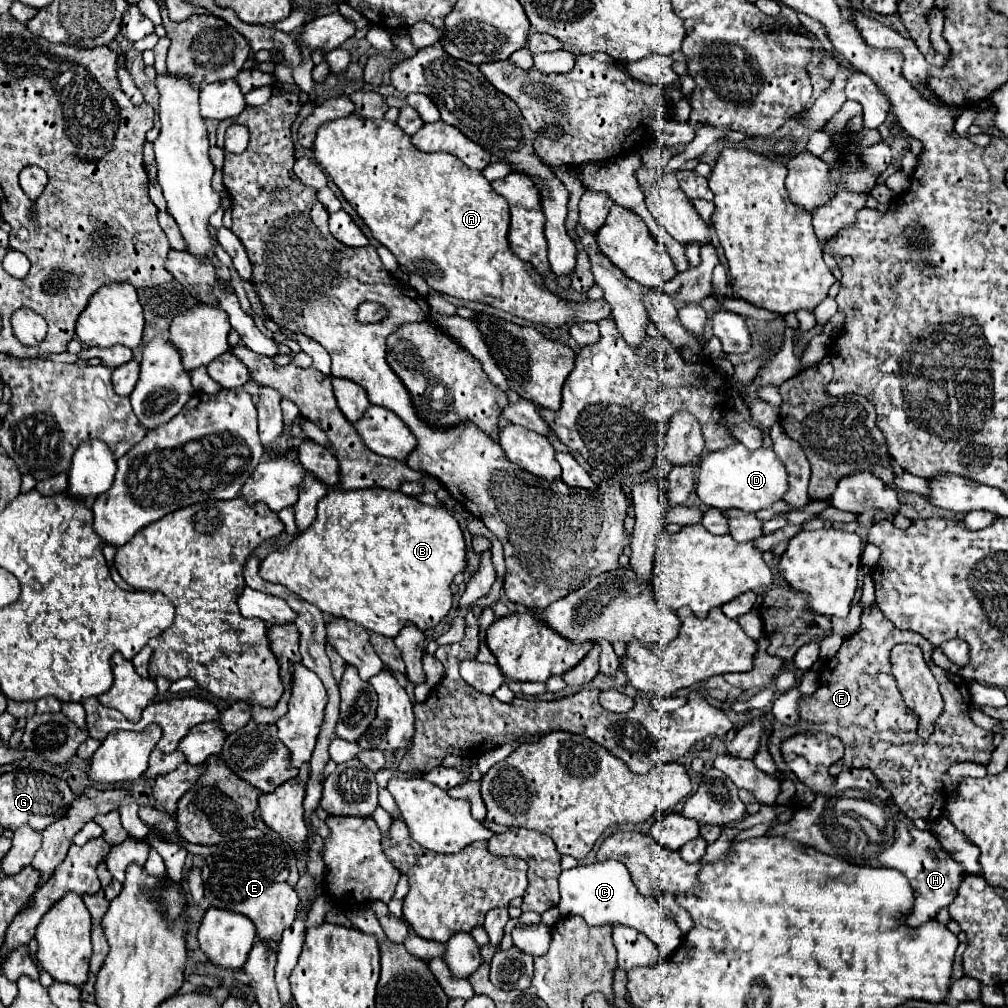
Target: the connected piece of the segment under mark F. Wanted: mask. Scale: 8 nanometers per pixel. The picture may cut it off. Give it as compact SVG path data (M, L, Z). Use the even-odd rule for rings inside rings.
M863 608L861 628L843 642L839 652L827 662L827 674L819 674L819 688L811 696L801 698L801 722L795 728L785 728L781 724L773 724L773 732L769 736L767 748L783 772L785 760L781 756L781 742L795 732L829 732L837 736L845 746L845 756L831 766L831 774L837 776L843 770L851 768L869 768L875 778L885 786L891 794L893 802L901 808L901 812L911 818L923 818L933 822L941 816L945 808L945 792L943 792L943 774L953 762L971 760L987 764L991 758L993 732L979 728L969 716L969 690L967 682L959 674L951 674L941 670L931 660L931 644L913 632L903 632L889 622L879 608ZM911 642L919 646L925 654L925 660L939 682L939 690L945 700L945 712L935 722L933 734L923 740L917 734L917 714L905 706L901 700L897 682L891 674L889 654L895 644Z

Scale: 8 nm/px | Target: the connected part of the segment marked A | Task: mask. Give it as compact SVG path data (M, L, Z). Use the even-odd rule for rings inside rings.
M355 112L349 118L325 122L317 130L313 154L319 166L339 186L347 202L371 228L373 236L397 256L401 266L407 266L415 274L423 276L433 290L461 300L479 300L525 320L541 322L549 328L557 328L573 318L599 322L613 316L609 302L603 298L573 304L561 300L557 294L551 294L543 284L543 276L539 276L531 264L519 260L509 250L509 204L491 188L491 182L481 172L467 168L457 156L445 152L425 154L417 150L411 136L405 134L395 122L385 118L369 120Z

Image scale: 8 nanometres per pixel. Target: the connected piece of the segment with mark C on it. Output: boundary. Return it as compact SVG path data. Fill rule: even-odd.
M609 860L603 864L599 862L581 864L571 870L565 870L559 876L559 890L561 890L561 900L557 908L561 916L569 916L569 914L583 916L589 926L605 926L605 924L631 926L643 932L645 936L649 936L657 944L661 958L669 958L683 940L683 932L669 916L669 912L655 898L641 896L635 884L631 882L629 870L617 860Z

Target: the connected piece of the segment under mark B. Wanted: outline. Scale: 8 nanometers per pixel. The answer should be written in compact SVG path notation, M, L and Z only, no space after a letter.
M365 488L365 490L329 490L325 494L325 498L321 498L321 502L317 504L317 516L313 520L313 526L309 526L305 532L301 532L293 542L289 542L285 548L273 550L259 567L259 576L263 580L269 582L277 582L287 586L291 592L299 594L303 600L307 600L309 604L317 606L321 612L331 614L331 616L341 616L347 620L353 620L357 624L361 624L363 628L367 628L369 632L377 632L389 638L395 638L399 634L399 630L407 624L413 622L415 626L419 626L421 630L429 630L435 628L439 624L439 620L443 620L449 610L453 608L453 596L451 596L451 582L453 576L457 572L463 572L465 568L465 540L463 540L463 532L457 524L457 520L449 514L449 510L445 508L431 508L427 504L421 504L417 498L405 496L399 490L385 490L385 488Z

